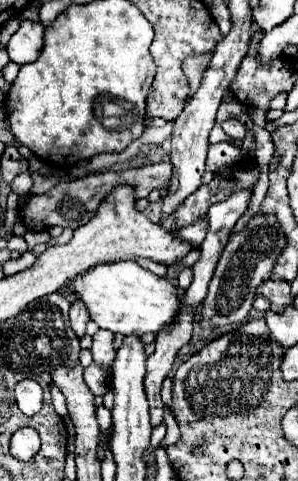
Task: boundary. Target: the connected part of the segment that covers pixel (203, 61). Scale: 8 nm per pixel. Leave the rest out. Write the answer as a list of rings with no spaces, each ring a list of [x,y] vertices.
[[[213,50],[207,52],[207,54],[189,56],[189,58],[183,62],[183,72],[185,72],[187,80],[189,80],[189,94],[187,94],[185,102],[189,102],[189,100],[193,98],[193,94],[197,92],[197,88],[199,88],[199,84],[201,84],[201,76],[203,76],[203,72],[205,72],[207,66],[209,66],[211,56],[213,56]]]

